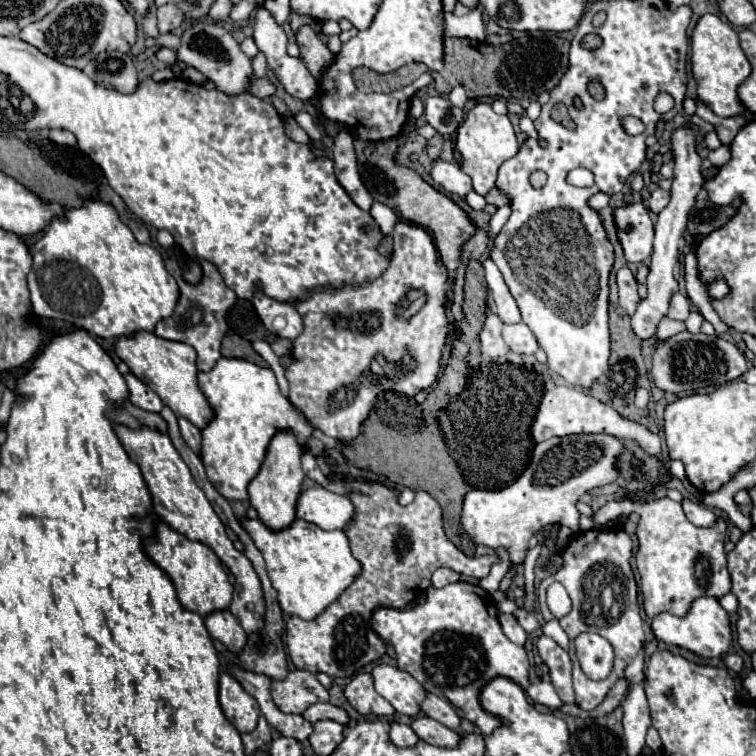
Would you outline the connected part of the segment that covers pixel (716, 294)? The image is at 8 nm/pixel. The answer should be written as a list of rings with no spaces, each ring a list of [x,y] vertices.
[[[716,277],[716,281],[712,281],[712,283],[704,283],[704,289],[706,289],[708,299],[716,299],[716,301],[724,299],[730,293],[728,283],[722,277]]]

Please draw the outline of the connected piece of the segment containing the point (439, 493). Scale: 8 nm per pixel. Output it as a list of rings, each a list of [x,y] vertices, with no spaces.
[[[382,393],[376,401],[376,407],[370,411],[370,417],[364,421],[360,437],[356,437],[352,441],[352,447],[346,447],[342,453],[354,467],[384,475],[392,483],[404,485],[412,491],[430,493],[444,511],[444,529],[448,539],[466,555],[474,555],[474,541],[470,537],[464,537],[464,531],[460,531],[460,509],[464,493],[468,493],[468,489],[472,487],[466,485],[456,461],[446,451],[446,443],[442,439],[436,417],[442,405],[444,401],[434,397],[434,393],[422,405],[400,393]]]

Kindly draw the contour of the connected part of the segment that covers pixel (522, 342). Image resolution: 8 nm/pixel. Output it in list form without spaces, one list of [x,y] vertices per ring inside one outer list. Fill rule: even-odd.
[[[524,323],[506,325],[504,327],[504,341],[512,351],[522,353],[522,355],[534,355],[536,349],[538,349],[532,331]]]

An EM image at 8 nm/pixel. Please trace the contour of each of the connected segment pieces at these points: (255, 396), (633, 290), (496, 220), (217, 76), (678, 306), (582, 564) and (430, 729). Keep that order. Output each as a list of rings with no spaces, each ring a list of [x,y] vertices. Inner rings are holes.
[[[222,357],[212,371],[198,375],[198,385],[216,413],[214,421],[202,429],[202,463],[216,491],[228,501],[248,499],[246,487],[256,477],[268,445],[278,431],[294,433],[302,449],[312,437],[314,425],[280,393],[276,375],[268,367]]]
[[[622,267],[616,275],[616,281],[618,281],[618,295],[620,295],[620,307],[632,315],[636,311],[636,305],[640,303],[640,297],[638,297],[638,281],[634,279],[632,271],[628,267]]]
[[[504,205],[504,207],[500,207],[500,209],[492,215],[492,219],[490,219],[490,231],[492,231],[492,235],[498,235],[498,233],[500,233],[500,229],[504,227],[504,223],[508,221],[510,213],[512,213],[510,205]]]
[[[196,21],[188,25],[186,33],[182,35],[182,45],[178,49],[178,61],[198,69],[202,75],[206,75],[216,85],[216,89],[220,89],[222,93],[230,97],[240,95],[240,93],[252,93],[254,97],[268,99],[276,93],[276,85],[268,77],[254,79],[250,59],[242,53],[238,41],[218,23]]]
[[[674,293],[674,295],[672,295],[672,301],[670,301],[668,317],[686,321],[688,315],[690,315],[690,299],[684,297],[684,295],[680,295],[680,293]]]
[[[598,531],[594,543],[584,545],[584,533],[572,537],[572,541],[568,543],[568,547],[562,551],[562,559],[564,559],[564,567],[554,573],[548,575],[540,587],[538,587],[538,595],[540,595],[540,611],[544,621],[552,619],[552,613],[546,607],[546,587],[554,581],[562,583],[572,599],[572,611],[560,619],[562,629],[566,631],[566,635],[570,637],[570,641],[576,639],[576,635],[584,633],[584,631],[592,631],[592,633],[600,633],[604,639],[608,639],[614,647],[614,669],[612,673],[604,679],[604,681],[593,681],[584,675],[576,657],[570,655],[572,659],[572,677],[573,688],[576,693],[576,705],[582,709],[594,709],[596,705],[600,705],[608,693],[608,689],[620,679],[624,677],[624,669],[626,665],[638,655],[638,651],[644,645],[644,629],[642,629],[642,617],[638,611],[638,593],[636,593],[636,581],[634,581],[634,573],[630,569],[630,557],[632,557],[632,541],[630,537],[622,531]]]
[[[418,715],[412,721],[412,729],[414,733],[424,739],[430,745],[438,745],[438,747],[456,747],[460,743],[460,735],[448,727],[444,727],[442,723],[426,717],[426,715]]]

